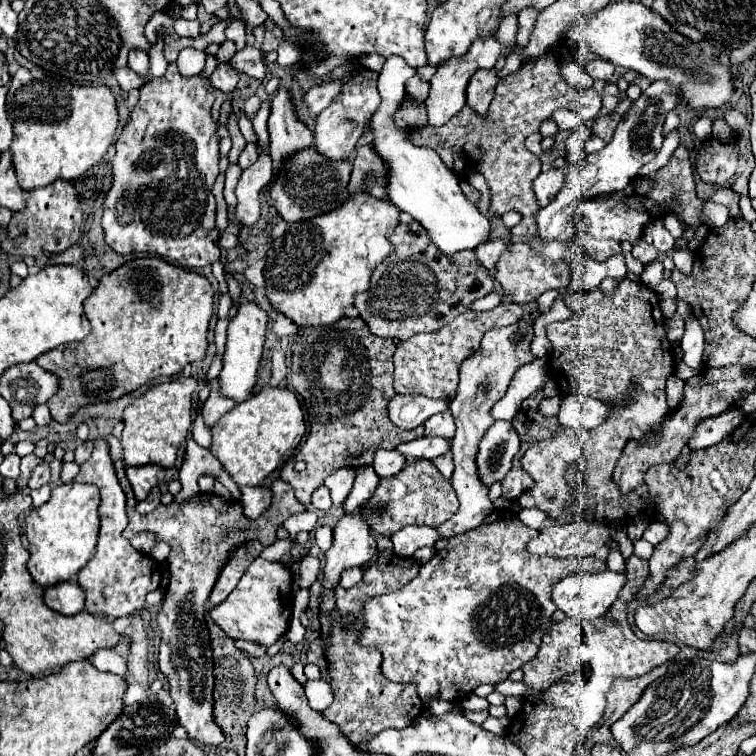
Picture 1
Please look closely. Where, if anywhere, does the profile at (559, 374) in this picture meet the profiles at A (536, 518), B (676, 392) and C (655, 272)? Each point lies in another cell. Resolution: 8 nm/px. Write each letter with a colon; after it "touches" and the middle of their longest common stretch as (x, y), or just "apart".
A: touches (537, 508)
B: touches (665, 392)
C: touches (646, 286)

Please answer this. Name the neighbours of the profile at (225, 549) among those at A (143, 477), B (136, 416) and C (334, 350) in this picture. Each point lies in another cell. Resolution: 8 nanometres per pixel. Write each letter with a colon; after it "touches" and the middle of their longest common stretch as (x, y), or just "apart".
A: touches (130, 484)
B: touches (122, 452)
C: touches (295, 494)

